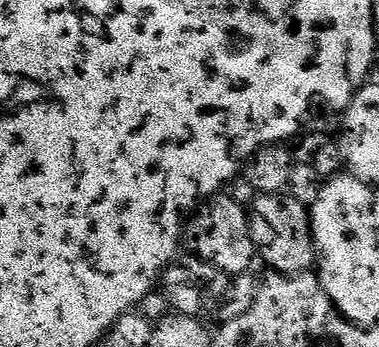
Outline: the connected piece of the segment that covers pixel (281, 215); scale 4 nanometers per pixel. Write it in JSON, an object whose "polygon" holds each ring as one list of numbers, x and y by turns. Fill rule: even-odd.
{"polygon":[[256,193,247,210,249,232,253,236,256,255,276,274,301,274,310,271,315,265,315,245,311,239,311,216,308,207,302,206,286,193,260,194]]}

